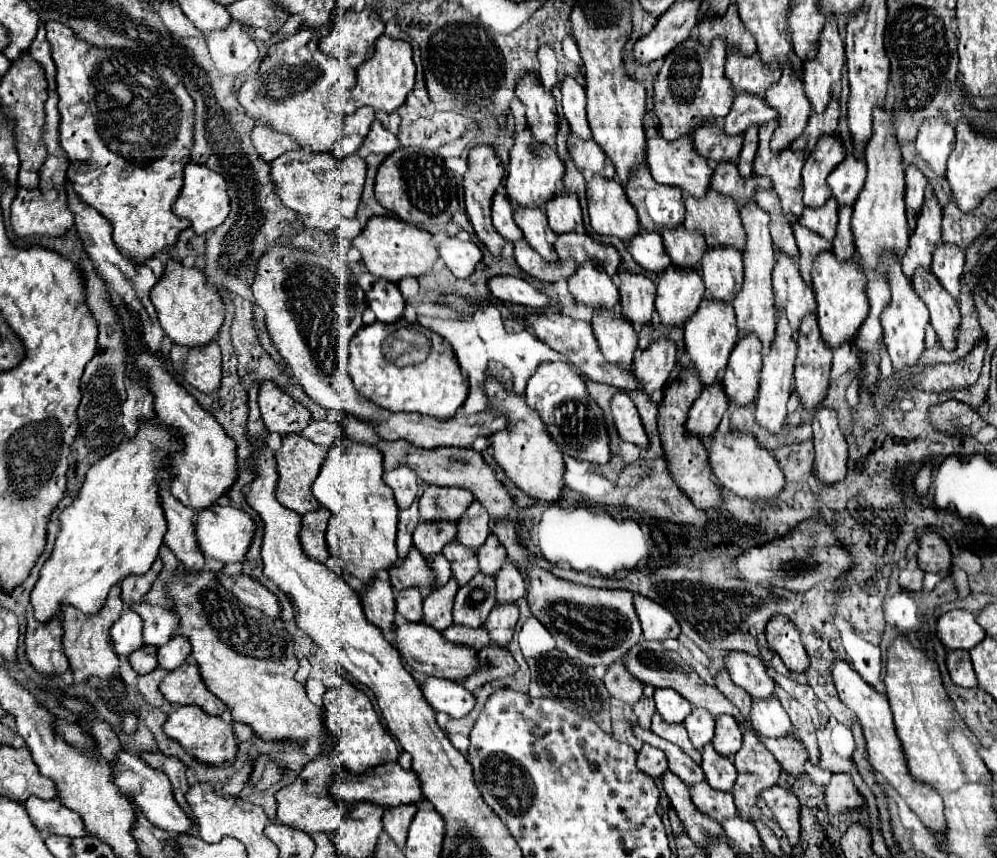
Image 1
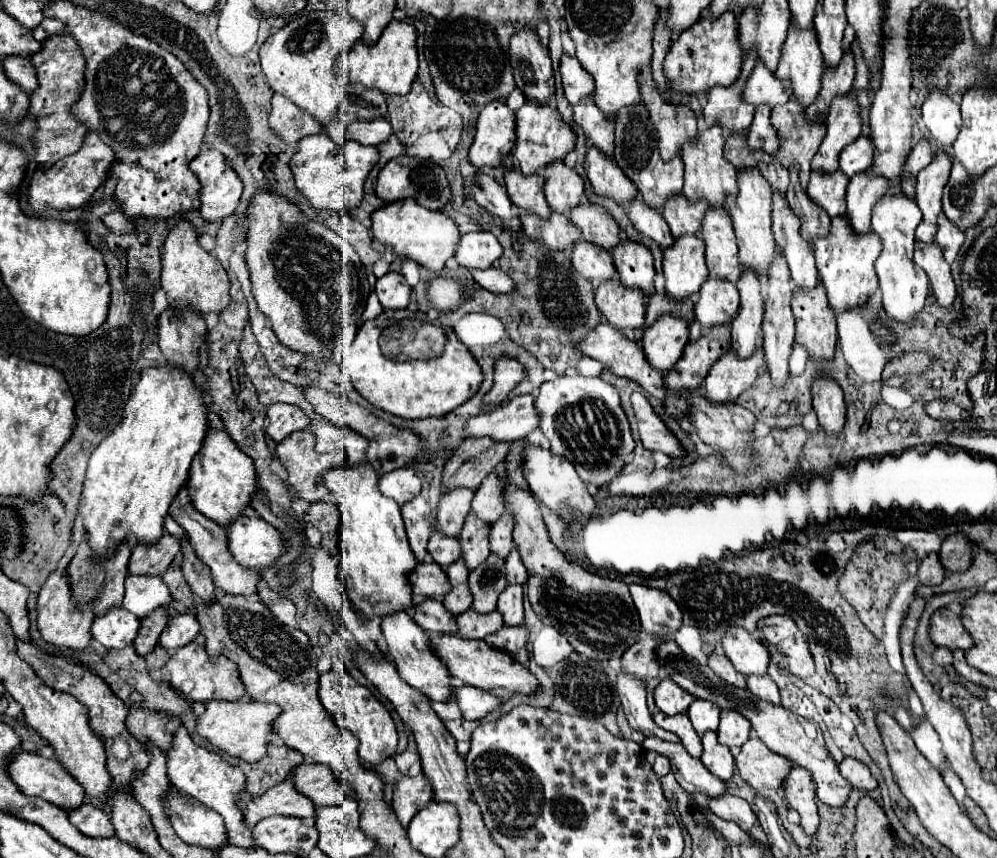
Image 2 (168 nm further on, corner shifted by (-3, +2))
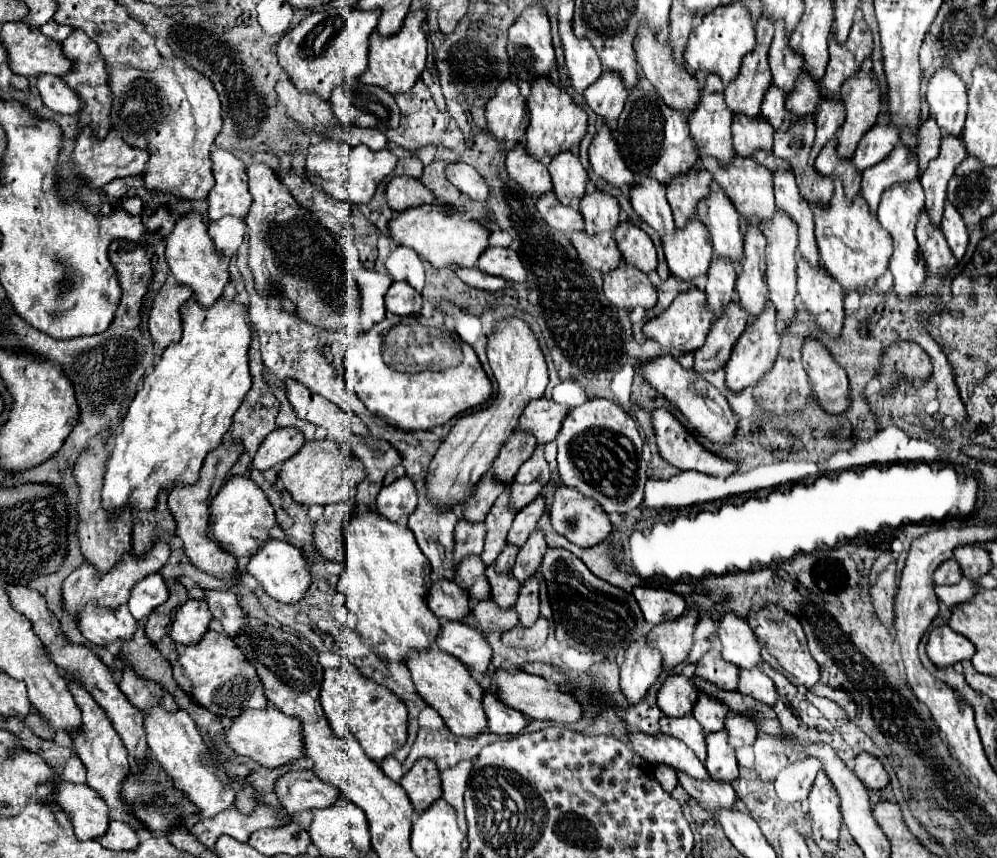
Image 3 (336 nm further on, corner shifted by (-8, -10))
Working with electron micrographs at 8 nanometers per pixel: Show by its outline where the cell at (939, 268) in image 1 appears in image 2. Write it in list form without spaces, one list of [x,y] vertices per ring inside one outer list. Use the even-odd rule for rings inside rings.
[[[941,212],[939,214],[939,230],[937,230],[935,240],[941,246],[945,260],[951,264],[959,254],[959,248],[965,240],[965,234],[961,230],[957,230],[957,226],[953,222],[949,222],[949,218]]]

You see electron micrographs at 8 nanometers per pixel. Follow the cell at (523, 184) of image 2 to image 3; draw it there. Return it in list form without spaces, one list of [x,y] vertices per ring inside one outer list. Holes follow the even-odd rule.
[[[516,144],[508,156],[506,156],[506,170],[510,180],[514,180],[524,194],[528,194],[532,200],[538,200],[542,194],[552,190],[550,174],[546,170],[546,164],[528,158],[522,144]]]

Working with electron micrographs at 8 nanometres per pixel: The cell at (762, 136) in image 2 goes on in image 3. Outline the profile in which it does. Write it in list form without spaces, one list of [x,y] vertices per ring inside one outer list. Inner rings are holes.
[[[770,86],[766,92],[766,98],[762,102],[762,116],[774,128],[774,132],[790,128],[790,114],[784,108],[784,100],[786,100],[786,96],[782,94],[782,90]]]

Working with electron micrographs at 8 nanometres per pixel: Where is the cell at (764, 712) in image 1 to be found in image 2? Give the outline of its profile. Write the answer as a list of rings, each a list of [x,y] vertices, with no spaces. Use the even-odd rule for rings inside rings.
[[[767,674],[765,676],[747,676],[747,688],[763,700],[769,700],[773,704],[781,704],[777,684]]]

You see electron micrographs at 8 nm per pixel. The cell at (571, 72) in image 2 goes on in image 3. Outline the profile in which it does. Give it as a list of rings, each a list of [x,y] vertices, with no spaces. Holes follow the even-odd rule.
[[[560,22],[560,38],[566,56],[566,68],[570,74],[570,86],[574,92],[582,94],[602,76],[600,58],[588,40],[580,40],[574,36],[568,22]]]

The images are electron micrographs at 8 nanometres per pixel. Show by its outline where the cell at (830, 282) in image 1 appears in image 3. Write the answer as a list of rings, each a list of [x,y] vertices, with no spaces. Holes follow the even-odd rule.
[[[840,182],[834,184],[834,196],[830,200],[830,208],[824,210],[818,206],[814,210],[814,224],[816,224],[816,242],[820,248],[820,262],[822,268],[842,286],[844,292],[864,288],[872,288],[876,280],[886,272],[888,258],[892,254],[892,238],[890,234],[880,226],[876,216],[872,216],[866,208],[866,202],[858,194],[852,200],[844,198]]]

